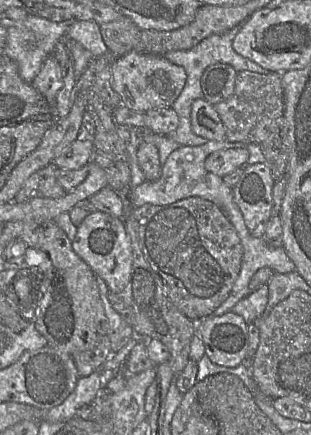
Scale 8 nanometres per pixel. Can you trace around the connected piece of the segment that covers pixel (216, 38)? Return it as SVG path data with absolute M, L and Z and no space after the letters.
M236 26L233 29L221 33L214 34L198 43L195 47L189 50L181 51L171 51L163 55L163 57L170 63L182 67L186 72L186 82L185 85L174 101L171 108L176 112L179 118L179 125L175 131L169 135L165 135L173 141L179 143L181 146L198 146L205 144L208 140L201 136L196 135L191 129L191 107L192 103L198 99L203 98L203 93L201 89L201 77L204 70L215 63L225 63L231 65L237 72L240 71L251 71L255 73L267 73L268 71L255 63L254 61L247 59L239 55L233 48L232 43L239 32L240 26Z

